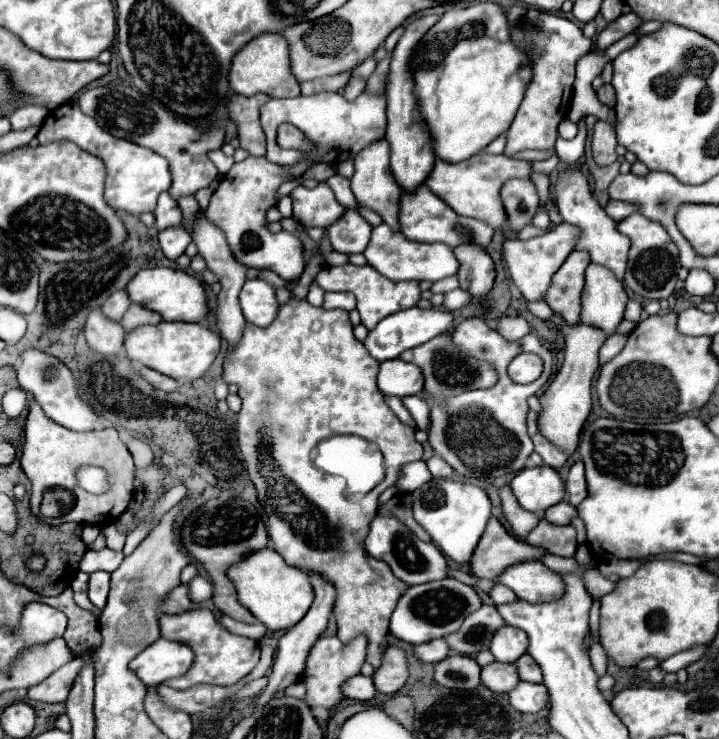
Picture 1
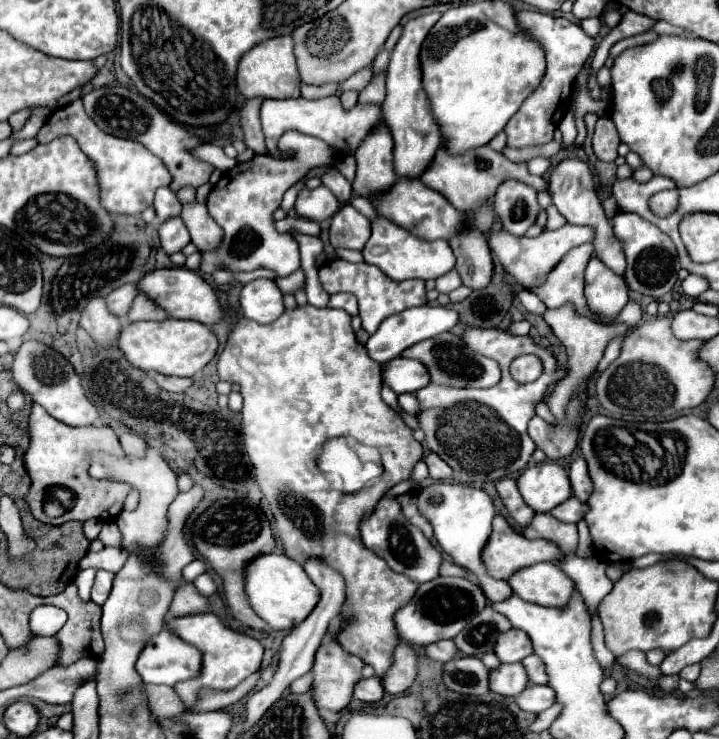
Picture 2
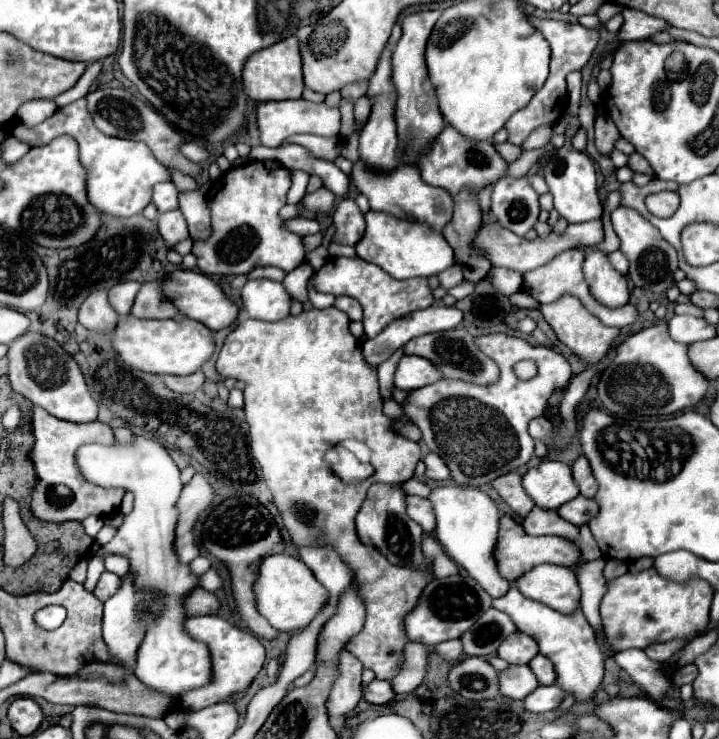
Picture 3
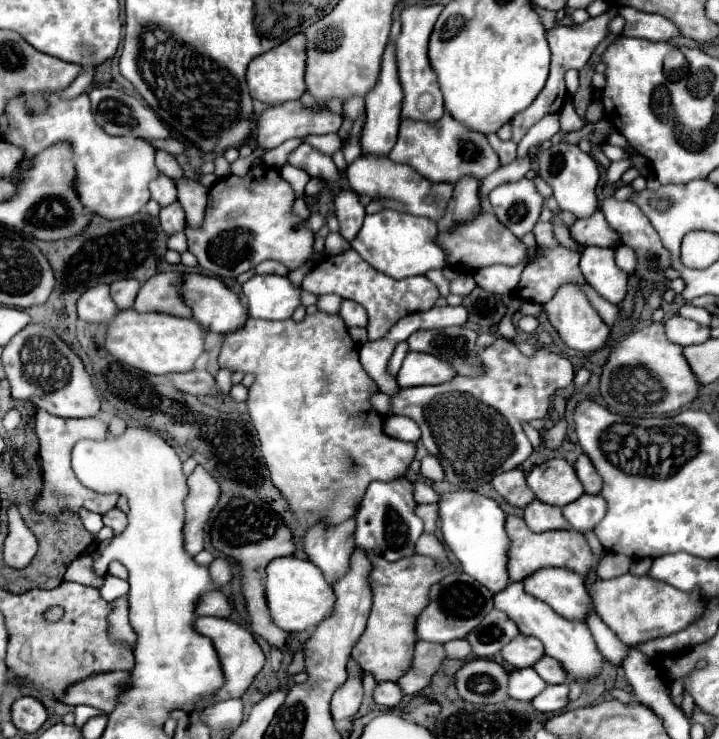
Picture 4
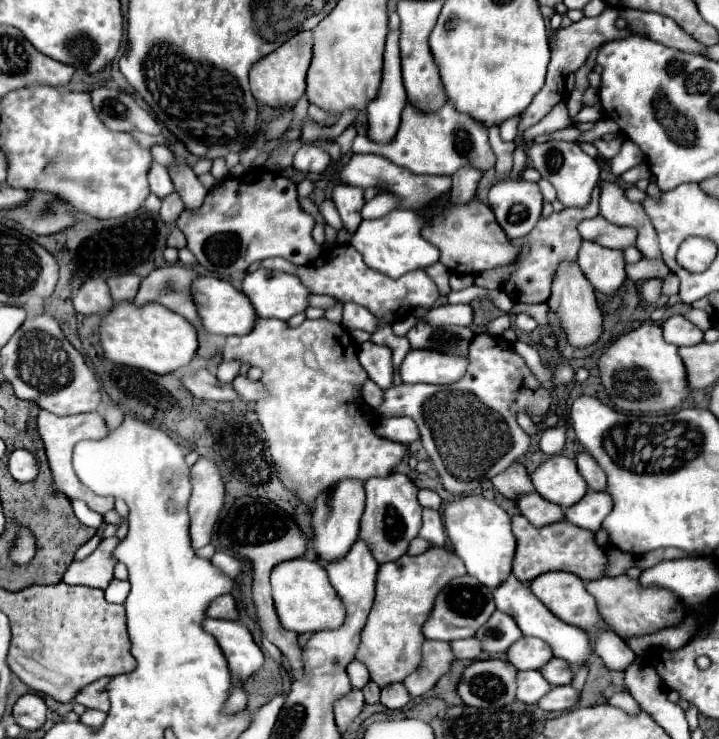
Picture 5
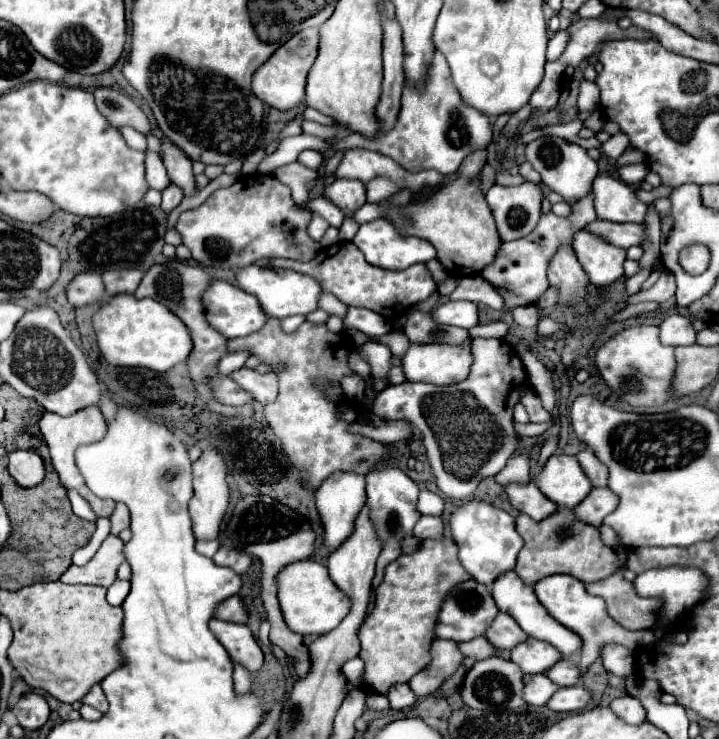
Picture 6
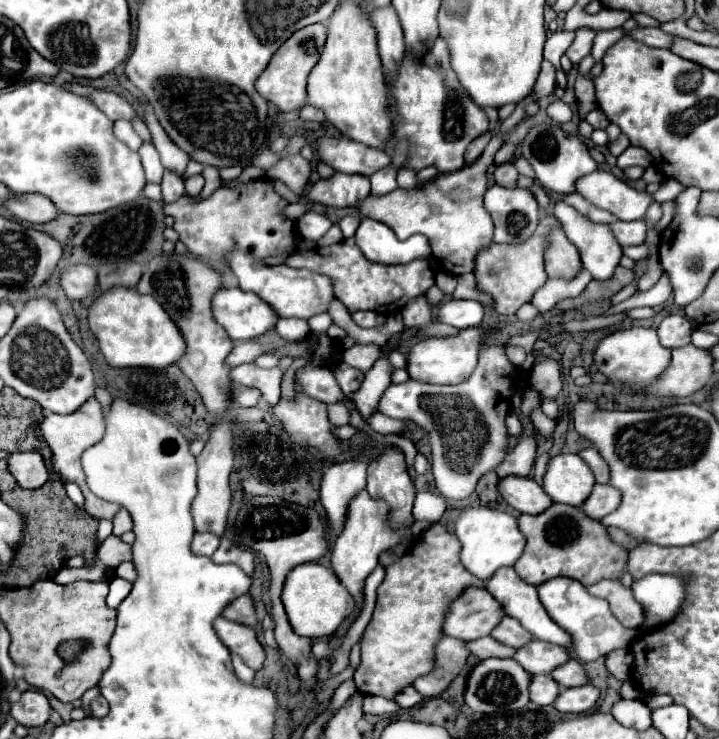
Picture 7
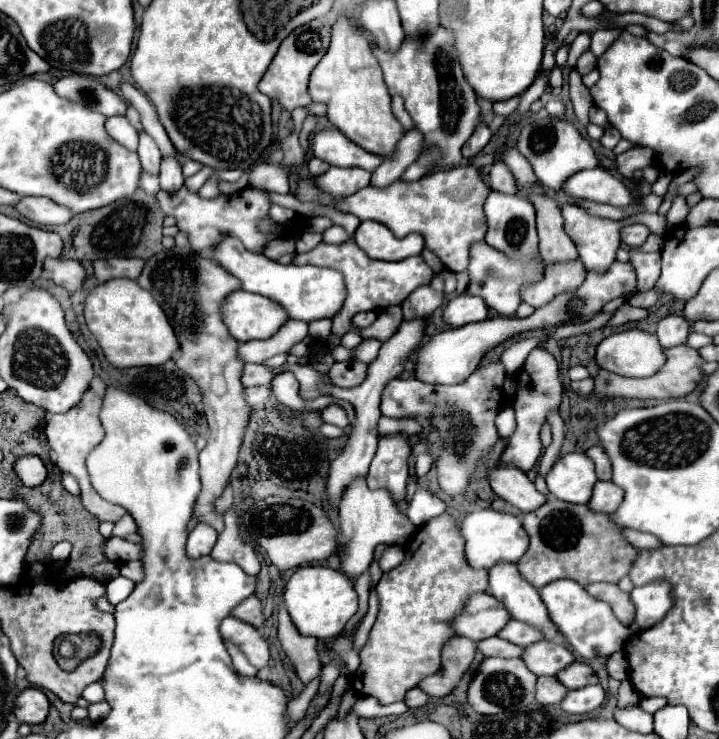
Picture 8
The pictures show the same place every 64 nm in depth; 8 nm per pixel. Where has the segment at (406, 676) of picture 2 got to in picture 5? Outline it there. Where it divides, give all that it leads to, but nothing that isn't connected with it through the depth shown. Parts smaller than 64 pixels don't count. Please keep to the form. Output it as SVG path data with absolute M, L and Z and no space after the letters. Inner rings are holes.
M424 640L422 644L422 662L418 670L414 670L408 678L404 678L404 686L410 692L412 698L422 696L428 692L438 678L448 672L450 662L454 660L454 654L448 646L448 642L436 642L436 640ZM444 664L444 672L442 672Z

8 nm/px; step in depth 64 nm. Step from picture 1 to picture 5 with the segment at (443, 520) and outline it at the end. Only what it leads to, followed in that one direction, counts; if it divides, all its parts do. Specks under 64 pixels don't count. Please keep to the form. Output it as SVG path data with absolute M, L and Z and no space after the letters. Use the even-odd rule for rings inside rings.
M458 496L450 500L444 506L444 526L448 540L456 556L462 558L468 574L492 590L510 576L516 542L510 530L510 516L494 500L482 496Z

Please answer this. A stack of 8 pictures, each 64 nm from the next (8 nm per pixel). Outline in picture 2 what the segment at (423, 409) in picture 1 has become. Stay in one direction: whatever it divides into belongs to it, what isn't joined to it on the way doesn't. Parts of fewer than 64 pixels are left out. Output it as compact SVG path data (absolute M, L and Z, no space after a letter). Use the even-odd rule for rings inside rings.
M401 394L398 396L398 403L400 407L407 413L418 418L420 412L420 405L414 394Z

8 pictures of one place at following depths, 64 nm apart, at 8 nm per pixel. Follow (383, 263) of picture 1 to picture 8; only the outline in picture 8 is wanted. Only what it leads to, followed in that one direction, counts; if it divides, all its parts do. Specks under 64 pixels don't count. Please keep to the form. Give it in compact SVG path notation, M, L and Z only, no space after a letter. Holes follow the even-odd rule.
M364 220L356 234L356 244L374 260L406 260L418 256L424 250L424 238L420 234L408 234L406 238L396 238L390 228L380 222Z

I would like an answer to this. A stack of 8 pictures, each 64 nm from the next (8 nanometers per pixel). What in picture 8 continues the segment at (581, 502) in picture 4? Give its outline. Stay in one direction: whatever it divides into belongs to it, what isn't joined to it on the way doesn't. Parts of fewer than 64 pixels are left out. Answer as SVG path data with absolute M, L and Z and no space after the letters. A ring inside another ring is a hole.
M596 482L588 508L594 512L612 514L622 502L622 498L624 498L624 492L614 482Z

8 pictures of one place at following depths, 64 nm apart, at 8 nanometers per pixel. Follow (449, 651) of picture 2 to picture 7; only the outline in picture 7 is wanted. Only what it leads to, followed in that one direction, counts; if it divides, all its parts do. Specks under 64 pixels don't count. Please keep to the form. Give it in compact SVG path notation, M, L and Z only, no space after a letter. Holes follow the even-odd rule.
M490 636L472 640L472 642L466 644L466 648L468 648L470 654L478 656L480 660L484 660L484 658L492 658L492 656L496 656L496 658L512 658L512 654L516 652L514 648L508 648L508 646L500 644L500 642L496 642L494 638L490 638Z

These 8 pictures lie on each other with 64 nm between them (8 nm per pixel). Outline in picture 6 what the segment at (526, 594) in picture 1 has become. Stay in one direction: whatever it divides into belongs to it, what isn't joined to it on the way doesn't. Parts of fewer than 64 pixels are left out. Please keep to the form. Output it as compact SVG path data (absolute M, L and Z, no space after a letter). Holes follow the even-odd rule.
M552 574L548 578L542 578L534 584L534 592L538 596L538 600L544 604L544 608L552 614L552 618L556 618L560 624L564 624L566 628L574 630L576 634L580 634L584 646L582 646L582 656L578 660L578 666L580 666L580 672L584 674L588 670L588 666L600 656L600 648L604 644L610 644L610 642L616 642L616 644L622 644L630 650L636 650L640 646L646 646L646 644L652 644L664 636L670 638L670 642L674 644L684 644L686 642L686 630L640 630L640 632L630 632L630 630L624 630L622 626L618 626L616 622L612 622L612 618L608 618L606 610L604 610L604 600L598 598L598 596L592 596L586 592L584 588L584 582L576 580L574 576L568 576L568 574Z

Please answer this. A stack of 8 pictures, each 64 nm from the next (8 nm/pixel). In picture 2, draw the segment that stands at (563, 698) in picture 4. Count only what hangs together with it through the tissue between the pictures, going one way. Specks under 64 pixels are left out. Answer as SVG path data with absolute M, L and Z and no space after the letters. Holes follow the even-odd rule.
M530 684L514 700L520 706L520 710L540 714L542 710L546 710L546 708L550 708L554 704L554 694L552 694L550 686Z

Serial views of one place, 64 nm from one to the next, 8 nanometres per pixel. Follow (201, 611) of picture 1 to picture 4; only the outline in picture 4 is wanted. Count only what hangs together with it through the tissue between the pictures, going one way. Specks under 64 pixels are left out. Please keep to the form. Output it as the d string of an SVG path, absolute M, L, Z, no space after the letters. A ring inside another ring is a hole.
M196 618L194 630L212 640L220 666L222 666L222 672L224 672L224 684L220 690L214 692L212 700L222 702L228 698L242 698L244 692L248 690L248 686L252 684L252 680L256 678L256 674L264 666L264 652L262 652L260 644L254 640L252 632L246 630L244 626L240 626L238 622L232 622L226 618Z

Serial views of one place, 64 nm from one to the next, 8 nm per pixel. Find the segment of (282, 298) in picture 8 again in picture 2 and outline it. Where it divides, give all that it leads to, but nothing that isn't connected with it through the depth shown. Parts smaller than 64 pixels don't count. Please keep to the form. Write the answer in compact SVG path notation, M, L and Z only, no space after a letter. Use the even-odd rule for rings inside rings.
M256 278L244 284L240 292L240 306L244 318L258 324L270 324L284 312L282 292L268 278Z

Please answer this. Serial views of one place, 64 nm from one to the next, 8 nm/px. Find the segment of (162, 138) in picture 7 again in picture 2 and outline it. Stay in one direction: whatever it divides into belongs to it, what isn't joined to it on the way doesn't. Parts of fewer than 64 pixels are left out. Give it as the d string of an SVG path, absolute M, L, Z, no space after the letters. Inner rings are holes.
M194 202L182 206L182 216L180 216L192 236L192 242L200 252L210 252L216 250L216 246L222 244L224 230L210 218L208 210L204 204Z

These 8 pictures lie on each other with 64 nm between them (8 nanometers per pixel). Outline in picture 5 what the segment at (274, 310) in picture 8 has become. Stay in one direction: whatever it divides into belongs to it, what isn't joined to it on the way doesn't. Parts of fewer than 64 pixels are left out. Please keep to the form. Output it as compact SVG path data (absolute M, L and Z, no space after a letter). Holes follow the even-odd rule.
M198 276L192 282L192 298L200 316L200 322L204 330L220 336L232 336L232 334L248 334L252 328L252 322L256 320L256 314L252 310L252 304L248 298L238 292L230 282L220 280L216 276Z

